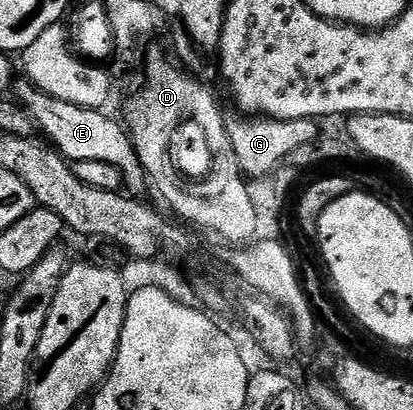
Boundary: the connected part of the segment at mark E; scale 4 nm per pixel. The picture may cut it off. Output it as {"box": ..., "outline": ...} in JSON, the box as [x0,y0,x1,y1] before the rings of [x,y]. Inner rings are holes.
{"box":[17,82,149,194],"outline":[[[23,82],[19,88],[19,96],[17,95],[18,103],[26,108],[27,113],[31,115],[31,119],[35,121],[36,129],[40,133],[44,132],[48,136],[50,147],[54,148],[60,156],[68,161],[84,160],[85,162],[109,162],[113,166],[117,166],[117,170],[123,176],[123,188],[128,193],[139,194],[143,187],[148,187],[149,177],[144,172],[139,155],[135,152],[135,143],[131,140],[131,133],[127,131],[122,123],[119,124],[115,120],[110,120],[106,116],[106,111],[98,108],[82,108],[81,106],[73,106],[69,102],[61,102],[55,100],[51,96],[39,91],[34,84]]]}

